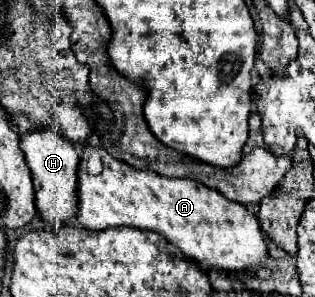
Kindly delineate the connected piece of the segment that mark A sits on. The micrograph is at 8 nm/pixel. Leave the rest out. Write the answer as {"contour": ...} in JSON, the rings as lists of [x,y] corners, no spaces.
{"contour":[[[87,144],[83,146],[81,164],[79,164],[79,214],[77,222],[87,230],[107,230],[119,226],[131,226],[139,230],[149,230],[161,234],[169,244],[177,246],[187,258],[203,264],[205,268],[221,268],[221,270],[257,270],[265,266],[269,260],[269,246],[265,232],[257,220],[257,214],[249,212],[243,204],[233,200],[225,200],[219,192],[197,184],[195,180],[177,180],[177,178],[163,178],[153,170],[137,170],[121,160],[115,160],[109,152],[101,146]]]}

